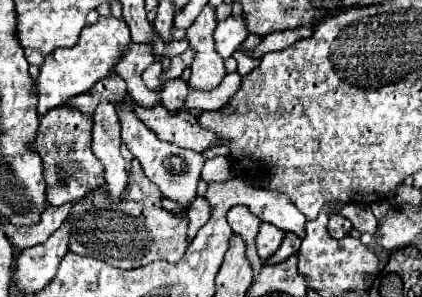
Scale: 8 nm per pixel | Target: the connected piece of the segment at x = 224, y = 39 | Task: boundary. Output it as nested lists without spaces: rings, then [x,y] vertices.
[[[228,16],[226,20],[218,22],[218,28],[214,32],[214,42],[216,42],[216,52],[220,58],[230,58],[238,44],[248,36],[248,30],[244,26],[242,16]]]

